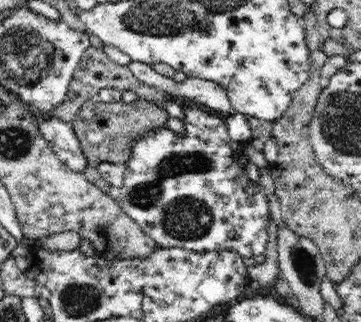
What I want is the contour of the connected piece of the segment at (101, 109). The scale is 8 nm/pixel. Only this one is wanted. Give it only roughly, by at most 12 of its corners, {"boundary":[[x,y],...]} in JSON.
{"boundary":[[89,99],[71,123],[88,164],[126,163],[162,106]]}

